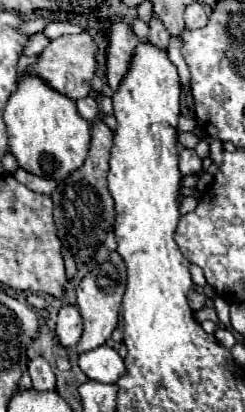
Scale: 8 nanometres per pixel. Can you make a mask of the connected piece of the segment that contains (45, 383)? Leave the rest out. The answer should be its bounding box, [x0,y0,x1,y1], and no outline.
[29,357,55,391]

